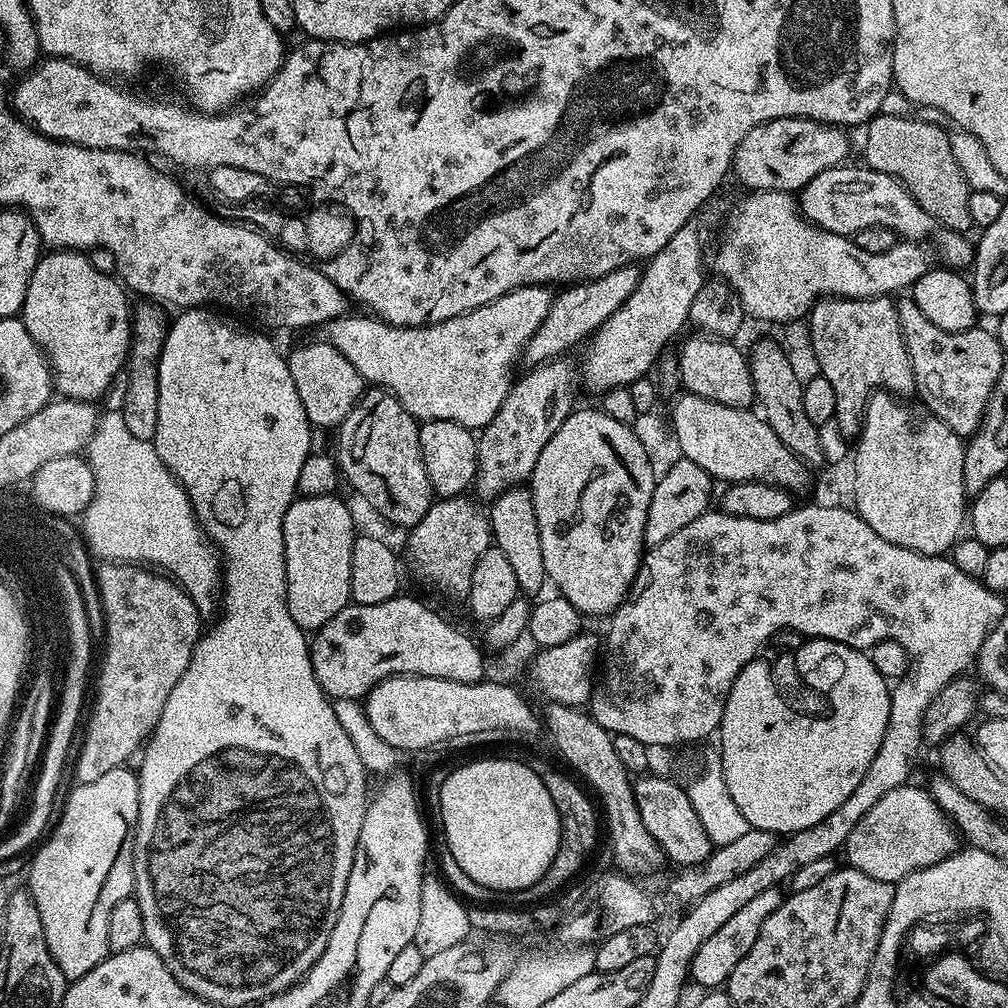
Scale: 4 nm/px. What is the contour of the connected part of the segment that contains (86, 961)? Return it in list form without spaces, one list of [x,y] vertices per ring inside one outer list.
[[[128,766],[115,768],[110,770],[110,774],[102,774],[102,778],[94,782],[76,784],[73,787],[73,792],[64,804],[60,821],[58,816],[50,835],[35,849],[36,857],[28,872],[26,888],[32,893],[34,906],[38,906],[38,918],[42,918],[42,934],[46,934],[46,946],[58,970],[62,970],[64,979],[68,982],[82,978],[82,974],[90,974],[90,970],[94,970],[94,966],[98,966],[98,962],[102,962],[110,954],[110,914],[114,906],[118,906],[118,902],[133,895],[136,887],[132,843],[136,837],[138,822],[140,778],[130,769]]]

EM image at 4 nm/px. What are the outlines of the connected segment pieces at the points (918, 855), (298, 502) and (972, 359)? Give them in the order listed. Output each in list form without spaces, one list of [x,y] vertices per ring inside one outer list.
[[[905,786],[890,790],[878,803],[862,814],[862,822],[850,830],[842,849],[847,867],[862,870],[878,882],[895,885],[903,876],[950,858],[958,850],[958,833],[951,820],[923,787]]]
[[[339,495],[300,496],[292,501],[282,522],[282,538],[286,554],[286,598],[290,618],[305,630],[315,630],[326,626],[338,610],[350,603],[350,554],[358,535],[352,512],[339,500]]]
[[[911,298],[897,299],[896,309],[900,333],[914,370],[919,403],[939,420],[946,422],[954,434],[961,438],[972,437],[982,422],[986,402],[990,402],[998,374],[1002,374],[1006,349],[998,342],[995,331],[988,329],[987,332],[983,326],[961,332],[947,332],[934,326],[934,322],[930,322],[930,318],[918,310]]]

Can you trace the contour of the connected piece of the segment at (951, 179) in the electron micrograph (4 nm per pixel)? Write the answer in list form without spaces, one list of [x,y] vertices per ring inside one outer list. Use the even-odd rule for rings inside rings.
[[[881,114],[868,121],[863,132],[863,163],[867,167],[896,177],[914,198],[914,202],[918,202],[926,214],[935,218],[937,225],[949,232],[968,234],[973,231],[968,197],[970,189],[966,178],[962,178],[962,170],[958,170],[958,162],[954,162],[954,150],[950,150],[945,129],[940,129],[928,120]]]

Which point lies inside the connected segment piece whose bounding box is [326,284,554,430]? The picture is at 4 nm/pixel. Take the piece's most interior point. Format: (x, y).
(460, 370)

